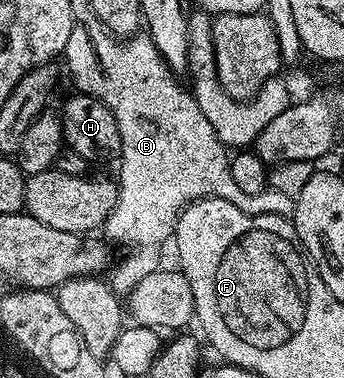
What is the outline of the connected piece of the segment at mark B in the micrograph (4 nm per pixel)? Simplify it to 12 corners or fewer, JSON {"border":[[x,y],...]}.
{"border":[[80,24],[63,48],[80,94],[113,113],[119,198],[106,240],[128,295],[160,268],[179,214],[250,197],[195,94],[150,36]]}

